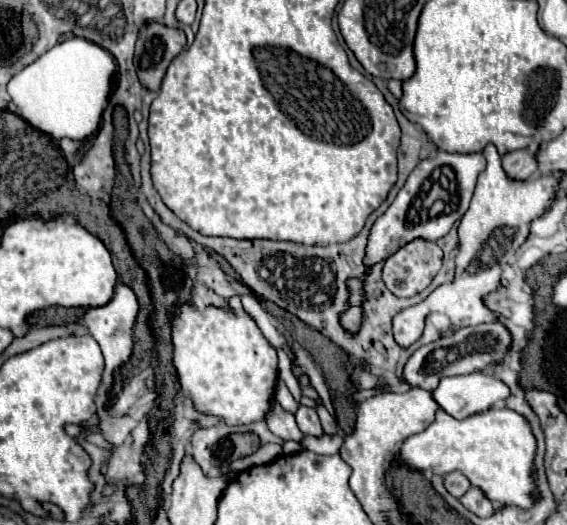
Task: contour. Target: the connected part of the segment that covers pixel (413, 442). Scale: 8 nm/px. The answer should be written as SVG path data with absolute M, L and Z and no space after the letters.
M492 407L488 413L476 413L466 419L454 419L444 411L436 411L436 419L424 429L408 437L396 455L396 461L410 471L432 471L434 475L446 475L460 471L468 481L482 489L484 495L498 505L516 505L522 509L532 507L532 459L536 451L536 439L528 421L506 407Z

